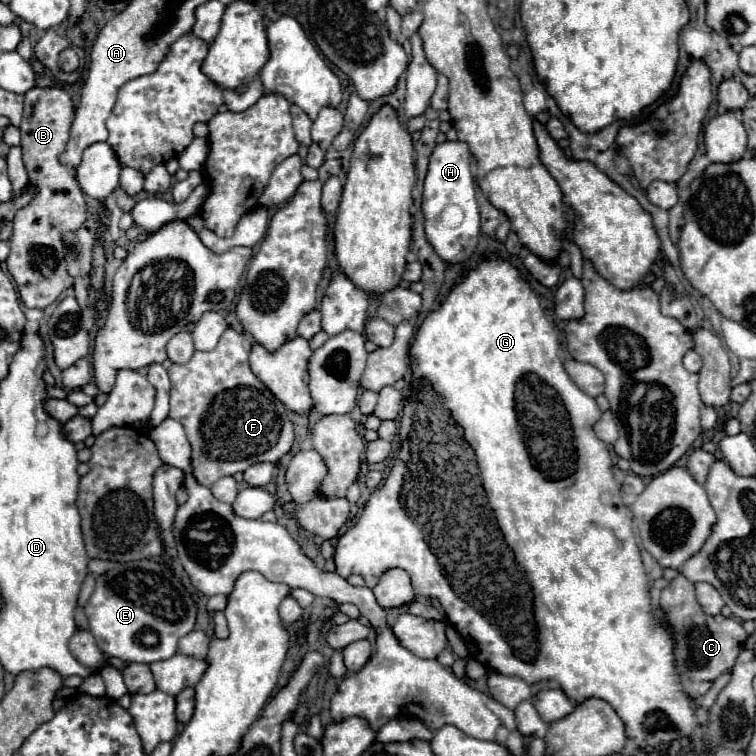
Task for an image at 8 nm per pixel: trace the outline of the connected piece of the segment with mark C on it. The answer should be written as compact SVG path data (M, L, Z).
M681 574L673 578L665 590L661 590L657 608L661 612L663 624L673 634L673 654L679 676L689 678L691 682L715 682L721 674L731 672L735 658L741 652L741 642L745 648L747 640L747 632L743 630L743 624L739 620L725 618L721 614L705 614L699 602L695 600L693 584Z

